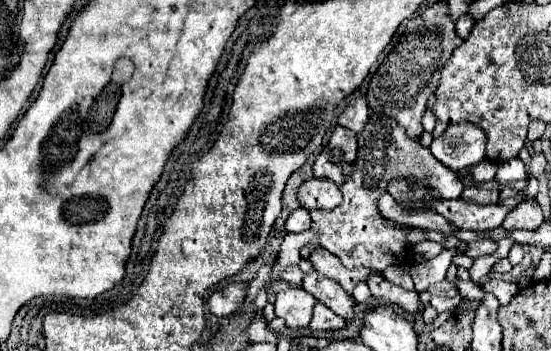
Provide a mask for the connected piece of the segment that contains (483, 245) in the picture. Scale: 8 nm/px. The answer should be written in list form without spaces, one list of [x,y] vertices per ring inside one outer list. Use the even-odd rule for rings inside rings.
[[[480,239],[480,241],[468,243],[464,255],[472,257],[472,259],[478,259],[478,257],[484,257],[484,255],[492,255],[496,249],[498,249],[496,241],[492,241],[492,239]]]

